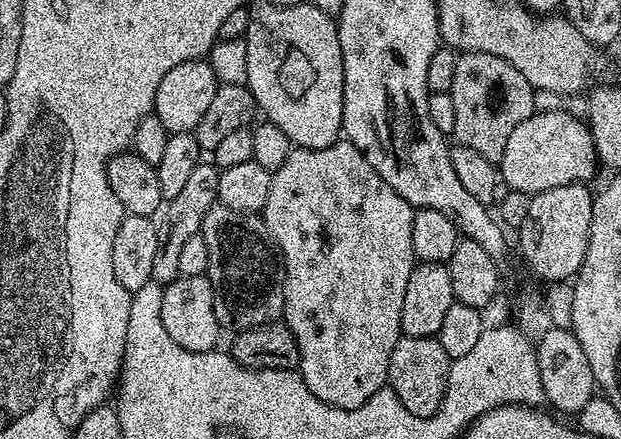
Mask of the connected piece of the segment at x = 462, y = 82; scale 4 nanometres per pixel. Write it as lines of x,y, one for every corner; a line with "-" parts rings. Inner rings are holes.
462,52
456,60
456,76
452,80
450,95
456,107
456,128
452,138
459,146
467,146
480,156
500,160
504,148
508,148
508,136
516,124
528,120
536,113
533,86
500,56
488,56
484,52

